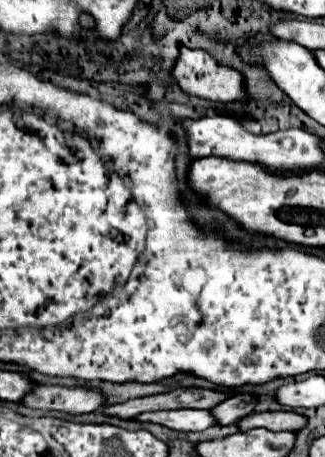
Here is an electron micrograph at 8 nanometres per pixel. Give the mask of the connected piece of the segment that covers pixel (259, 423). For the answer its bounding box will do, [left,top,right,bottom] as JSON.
[239,410,309,432]

